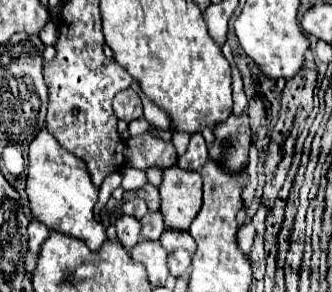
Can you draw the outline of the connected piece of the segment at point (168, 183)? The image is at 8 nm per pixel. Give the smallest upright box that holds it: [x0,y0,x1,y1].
[160,167,202,231]

